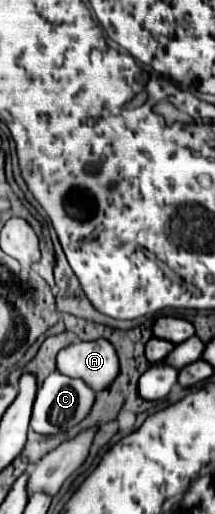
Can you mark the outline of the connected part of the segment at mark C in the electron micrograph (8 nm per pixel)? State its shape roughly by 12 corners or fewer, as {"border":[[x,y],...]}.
{"border":[[58,371],[36,395],[30,427],[54,435],[88,415],[96,393]]}

